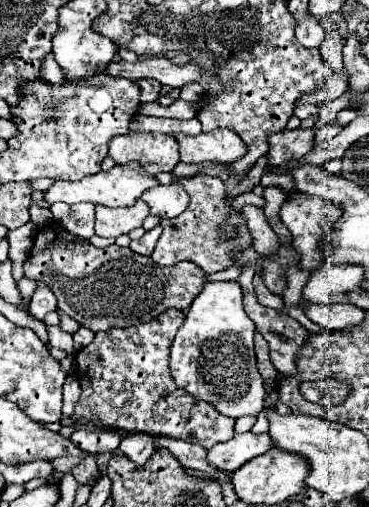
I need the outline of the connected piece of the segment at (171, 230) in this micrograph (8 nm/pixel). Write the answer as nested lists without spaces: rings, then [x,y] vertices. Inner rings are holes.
[[[205,174],[181,178],[179,184],[191,196],[191,204],[181,216],[173,220],[161,220],[163,234],[155,246],[155,252],[151,254],[153,262],[159,266],[173,266],[181,260],[189,260],[207,274],[231,268],[237,262],[235,252],[249,248],[253,244],[253,236],[245,224],[243,214],[231,208],[225,184],[219,178]]]

